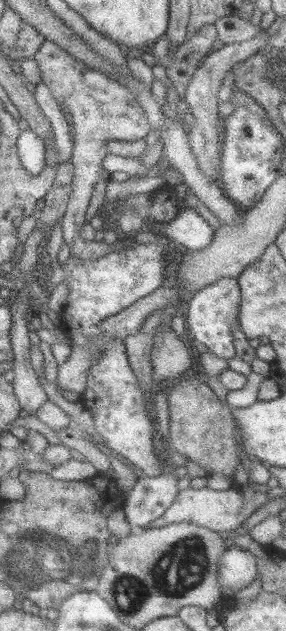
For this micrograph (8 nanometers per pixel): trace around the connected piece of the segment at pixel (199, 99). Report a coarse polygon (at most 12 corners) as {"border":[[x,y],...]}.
{"border":[[262,32],[211,51],[192,75],[187,129],[200,171],[219,182],[219,91],[232,67],[265,46]]}

